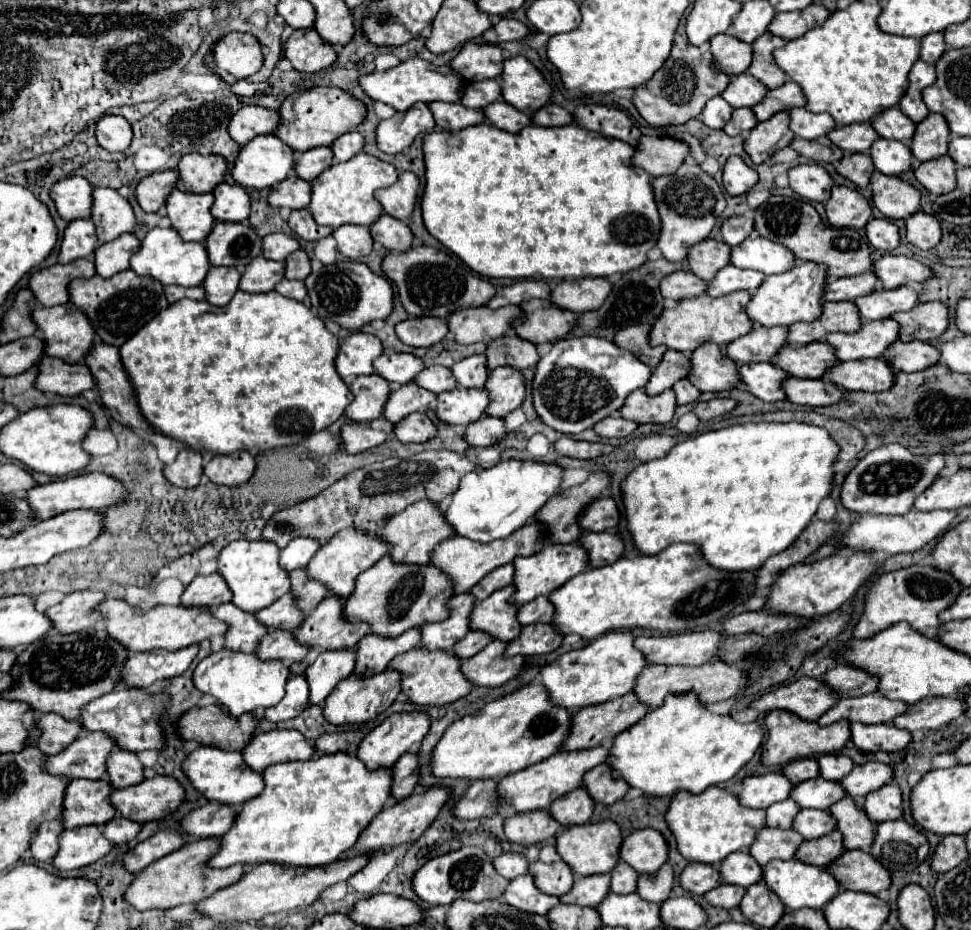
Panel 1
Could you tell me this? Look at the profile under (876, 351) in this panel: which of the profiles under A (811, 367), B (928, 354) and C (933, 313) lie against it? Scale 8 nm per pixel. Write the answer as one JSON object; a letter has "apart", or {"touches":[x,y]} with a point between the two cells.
{"A":{"touches":[834,349]},"B":{"touches":[890,347]},"C":{"touches":[899,325]}}

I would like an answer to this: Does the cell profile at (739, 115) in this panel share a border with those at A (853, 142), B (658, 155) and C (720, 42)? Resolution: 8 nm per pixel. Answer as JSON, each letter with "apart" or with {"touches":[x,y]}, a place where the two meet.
{"A":"apart","B":"apart","C":"apart"}

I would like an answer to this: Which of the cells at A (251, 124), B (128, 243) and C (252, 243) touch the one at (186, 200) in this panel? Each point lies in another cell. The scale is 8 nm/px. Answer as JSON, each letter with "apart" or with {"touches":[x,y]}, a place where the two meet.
{"A":"apart","B":"apart","C":{"touches":[210,231]}}

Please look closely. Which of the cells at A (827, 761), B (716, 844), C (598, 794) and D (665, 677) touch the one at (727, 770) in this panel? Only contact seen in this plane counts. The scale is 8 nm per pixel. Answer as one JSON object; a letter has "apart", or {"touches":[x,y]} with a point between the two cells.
{"A":"apart","B":{"touches":[691,792]},"C":{"touches":[616,779]},"D":{"touches":[681,693]}}

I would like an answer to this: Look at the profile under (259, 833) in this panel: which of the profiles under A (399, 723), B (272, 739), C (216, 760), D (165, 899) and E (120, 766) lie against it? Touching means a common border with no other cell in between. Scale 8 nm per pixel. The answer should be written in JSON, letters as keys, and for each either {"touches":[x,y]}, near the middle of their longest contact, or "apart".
{"A":{"touches":[366,767]},"B":{"touches":[288,761]},"C":{"touches":[256,795]},"D":{"touches":[224,867]},"E":"apart"}

